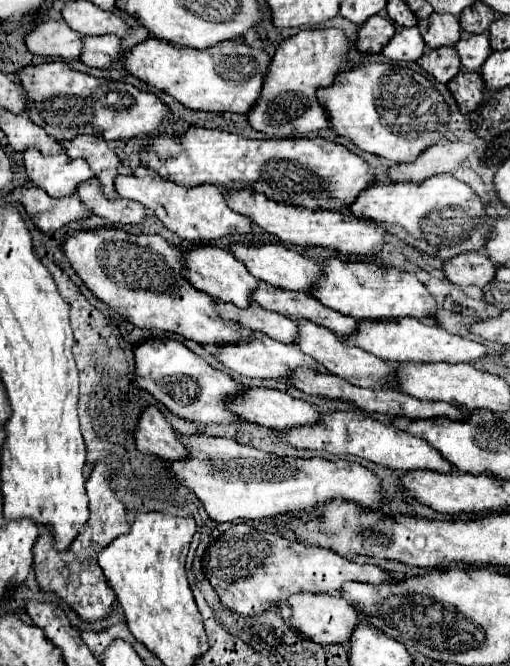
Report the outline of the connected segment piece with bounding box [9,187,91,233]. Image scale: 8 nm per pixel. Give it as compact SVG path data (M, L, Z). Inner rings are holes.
M21 187L9 195L9 201L19 201L37 229L43 233L55 233L71 221L85 221L91 211L77 195L53 199L39 187Z

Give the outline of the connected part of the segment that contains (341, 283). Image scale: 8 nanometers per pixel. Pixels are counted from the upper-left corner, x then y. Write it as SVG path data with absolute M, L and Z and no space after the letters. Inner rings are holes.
M341 259L325 261L325 273L329 273L329 281L313 293L323 305L333 307L339 313L357 317L357 319L399 319L399 317L417 317L427 319L435 317L437 305L435 297L427 291L427 287L407 271L399 269L385 269L373 263L345 263Z

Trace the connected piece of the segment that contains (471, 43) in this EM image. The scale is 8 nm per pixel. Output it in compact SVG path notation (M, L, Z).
M481 33L481 35L469 35L467 39L459 39L455 45L459 57L461 57L461 65L467 71L479 71L481 65L485 63L485 59L491 55L491 43L489 43L489 35Z

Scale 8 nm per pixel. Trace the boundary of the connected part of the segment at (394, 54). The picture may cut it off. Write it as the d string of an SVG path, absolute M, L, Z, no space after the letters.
M417 27L397 29L395 37L383 47L383 55L395 61L417 61L427 51L427 45Z

